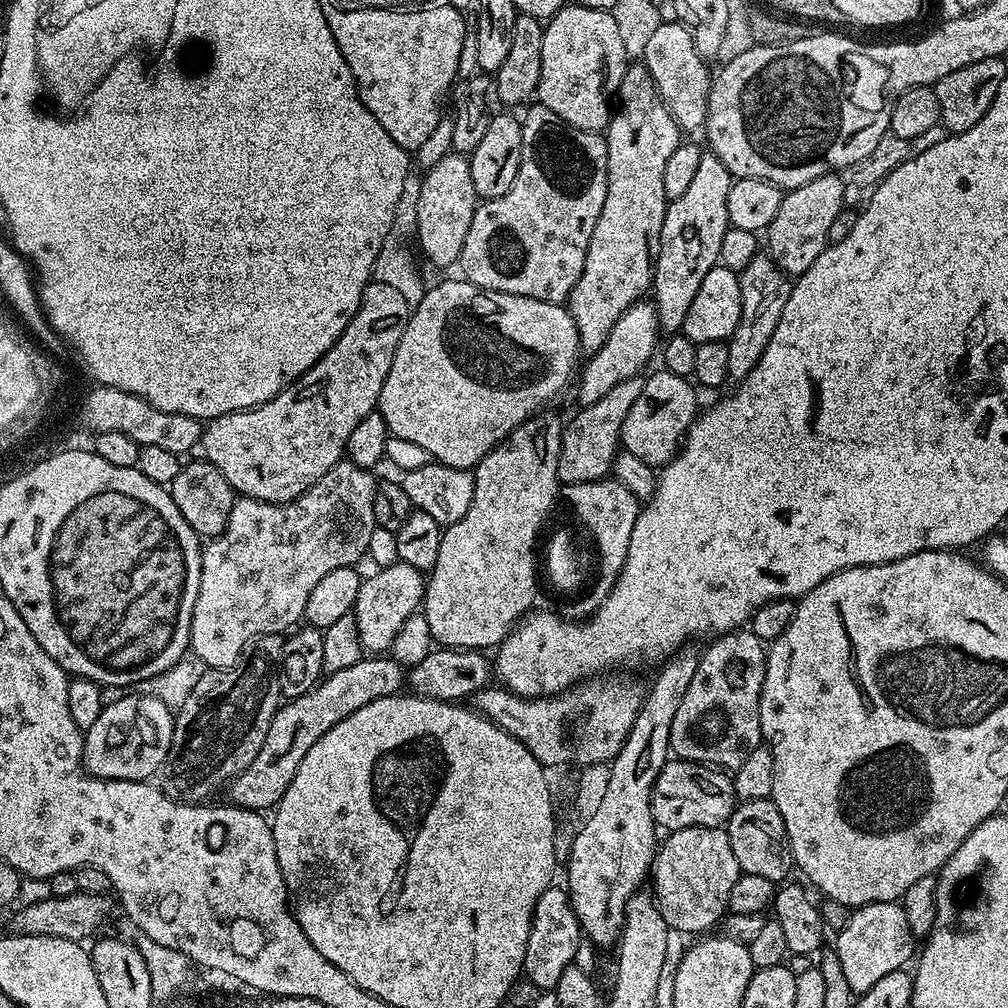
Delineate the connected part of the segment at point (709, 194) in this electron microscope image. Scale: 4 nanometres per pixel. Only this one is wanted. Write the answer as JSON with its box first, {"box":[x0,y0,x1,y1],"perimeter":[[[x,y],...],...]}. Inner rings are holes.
{"box":[650,150,733,334],"perimeter":[[[704,150],[698,158],[698,167],[689,188],[683,194],[678,194],[678,198],[667,201],[660,222],[660,244],[654,253],[650,285],[650,300],[656,306],[661,333],[676,334],[683,329],[690,302],[694,302],[698,289],[702,287],[702,278],[706,278],[706,274],[710,274],[710,270],[720,264],[722,238],[730,227],[726,214],[726,197],[730,195],[733,179],[730,170],[722,166],[722,158],[718,158],[711,150]]]}

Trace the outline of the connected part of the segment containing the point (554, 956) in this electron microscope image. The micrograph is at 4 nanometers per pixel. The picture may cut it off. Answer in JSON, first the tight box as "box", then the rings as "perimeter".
{"box":[523,886,582,990],"perimeter":[[[549,886],[538,898],[532,915],[530,934],[526,942],[526,958],[524,959],[523,975],[528,976],[536,990],[555,990],[558,978],[577,959],[576,951],[580,948],[582,933],[580,923],[572,909],[572,900],[568,896],[567,887]]]}

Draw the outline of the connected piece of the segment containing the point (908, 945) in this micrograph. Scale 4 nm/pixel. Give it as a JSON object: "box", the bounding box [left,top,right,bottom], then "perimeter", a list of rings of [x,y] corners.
{"box":[834,900,918,997],"perimeter":[[[876,900],[873,904],[864,904],[855,909],[849,915],[846,926],[835,933],[834,939],[834,949],[842,964],[843,977],[857,997],[878,986],[879,980],[886,978],[886,974],[901,971],[905,967],[904,963],[913,959],[918,948],[917,937],[912,935],[906,922],[903,903],[890,900]]]}

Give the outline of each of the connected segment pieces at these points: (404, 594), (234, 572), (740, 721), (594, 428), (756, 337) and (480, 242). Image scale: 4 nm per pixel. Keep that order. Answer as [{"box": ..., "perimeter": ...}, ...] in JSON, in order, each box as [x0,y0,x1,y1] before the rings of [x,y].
[{"box":[354,563,425,654],"perimeter":[[[391,563],[378,569],[369,580],[367,577],[358,590],[354,615],[360,644],[368,654],[387,653],[394,638],[398,638],[398,630],[402,630],[404,623],[417,615],[424,603],[425,573],[419,572],[414,566]]]},{"box":[190,458,378,668],"perimeter":[[[341,458],[333,468],[326,470],[326,474],[322,474],[322,478],[318,478],[318,482],[314,486],[310,486],[310,490],[306,490],[297,500],[291,500],[288,504],[271,504],[265,500],[250,500],[247,498],[237,499],[235,506],[232,507],[223,534],[211,537],[202,548],[202,578],[198,588],[198,602],[194,604],[194,614],[190,626],[190,638],[192,639],[190,652],[195,659],[201,660],[208,668],[229,668],[234,666],[240,661],[240,652],[249,640],[266,634],[284,634],[293,626],[299,625],[304,620],[306,602],[310,599],[310,593],[313,592],[314,585],[324,575],[330,574],[330,570],[351,568],[359,565],[359,560],[367,554],[368,547],[372,544],[372,535],[378,532],[376,515],[374,514],[378,480],[375,480],[372,475],[373,473],[369,469],[358,466],[347,458]]]},{"box":[670,630,766,770],"perimeter":[[[737,630],[717,635],[708,649],[703,649],[698,670],[682,694],[678,714],[674,714],[674,726],[670,728],[670,752],[677,760],[689,760],[699,764],[710,764],[721,770],[735,770],[750,758],[754,749],[761,747],[760,695],[766,674],[765,641],[759,640],[750,630]]]},{"box":[556,376,644,485],"perimeter":[[[632,376],[629,380],[618,382],[614,390],[609,390],[598,402],[583,405],[580,413],[564,425],[562,434],[562,450],[556,453],[556,479],[561,485],[578,482],[594,482],[603,480],[612,471],[612,463],[621,447],[620,431],[622,422],[626,422],[626,414],[630,414],[630,406],[642,394],[644,380],[640,376]]]},{"box":[726,254,793,382],"perimeter":[[[757,254],[738,275],[742,290],[742,318],[738,318],[738,326],[726,342],[730,350],[728,378],[732,382],[744,380],[762,358],[762,350],[766,350],[770,338],[774,338],[778,318],[782,318],[782,306],[786,306],[786,298],[790,298],[793,286],[793,281],[780,271],[767,254]]]},{"box":[458,102,608,304],"perimeter":[[[539,102],[529,103],[523,112],[520,120],[522,162],[518,178],[514,178],[514,186],[510,186],[504,196],[477,203],[474,222],[470,222],[470,231],[462,245],[458,268],[464,271],[461,272],[463,279],[491,292],[564,304],[571,297],[578,278],[582,278],[590,234],[594,234],[606,202],[608,142],[599,132],[578,130],[562,122],[554,110]]]}]

